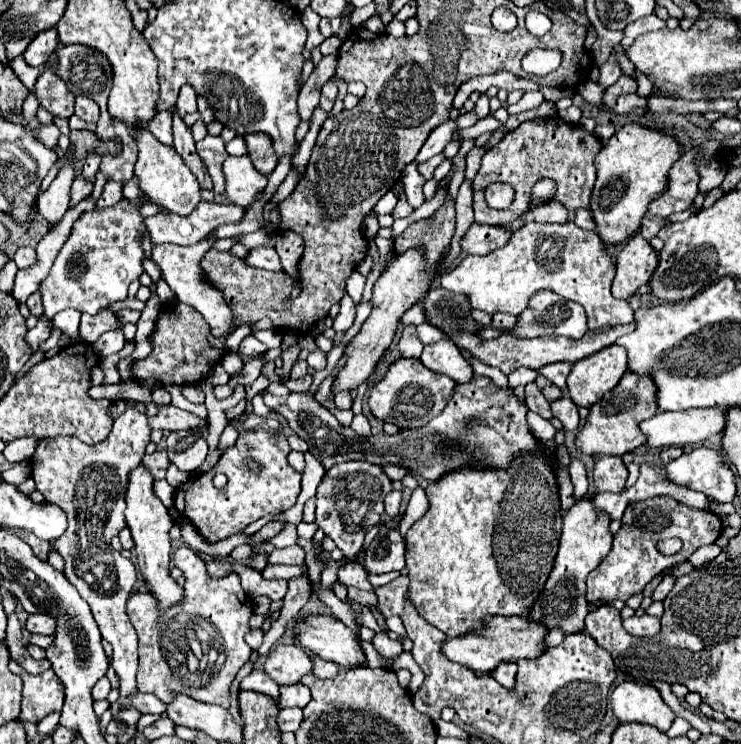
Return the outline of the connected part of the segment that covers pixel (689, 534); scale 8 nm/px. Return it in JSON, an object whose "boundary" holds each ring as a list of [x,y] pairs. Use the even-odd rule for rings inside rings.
{"boundary":[[[654,496],[648,500],[628,504],[628,510],[622,516],[622,528],[614,536],[612,550],[608,556],[588,574],[588,592],[586,600],[594,602],[600,598],[606,600],[628,600],[632,594],[642,592],[642,588],[656,576],[666,572],[670,566],[686,562],[688,556],[700,546],[714,544],[722,534],[722,524],[710,512],[698,512],[694,508],[682,506],[670,496]],[[678,536],[682,540],[682,550],[674,556],[664,556],[656,550],[656,542],[662,538]]]}

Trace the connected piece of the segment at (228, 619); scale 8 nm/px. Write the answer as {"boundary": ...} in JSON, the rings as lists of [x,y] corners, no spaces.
{"boundary":[[[178,548],[172,554],[172,564],[182,570],[184,576],[184,598],[180,604],[158,610],[156,598],[152,594],[130,594],[128,598],[128,616],[138,632],[140,640],[140,666],[138,666],[138,690],[154,694],[154,680],[160,680],[162,692],[168,694],[186,694],[198,702],[218,704],[230,708],[230,686],[236,678],[242,664],[250,658],[250,648],[244,642],[244,634],[250,630],[248,618],[254,614],[254,602],[246,596],[240,586],[240,576],[236,572],[228,574],[222,580],[210,580],[206,576],[204,560],[190,548]]]}

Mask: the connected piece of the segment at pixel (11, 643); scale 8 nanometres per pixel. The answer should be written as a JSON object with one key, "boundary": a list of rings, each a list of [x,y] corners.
{"boundary":[[[14,614],[8,616],[6,646],[8,646],[8,650],[10,650],[12,660],[16,660],[26,672],[30,672],[30,674],[38,674],[38,672],[44,672],[44,670],[50,668],[50,664],[48,664],[46,658],[38,662],[38,660],[34,660],[34,658],[28,654],[28,650],[26,650],[22,638],[20,638],[20,622],[18,622],[18,618],[16,618]]]}

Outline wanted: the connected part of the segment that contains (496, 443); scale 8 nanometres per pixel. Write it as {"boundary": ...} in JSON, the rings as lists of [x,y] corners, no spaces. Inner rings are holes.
{"boundary":[[[476,376],[466,384],[458,384],[444,412],[432,418],[426,426],[416,430],[402,428],[398,434],[392,436],[356,436],[352,428],[342,426],[308,392],[290,392],[286,398],[276,398],[270,392],[264,392],[262,398],[272,412],[286,418],[294,434],[310,444],[310,454],[316,456],[326,470],[338,462],[366,460],[378,466],[394,464],[412,470],[430,482],[436,482],[444,474],[468,466],[508,470],[512,460],[516,460],[520,454],[530,454],[540,446],[526,422],[528,406],[514,394],[512,388],[498,388],[490,378],[484,376]]]}

